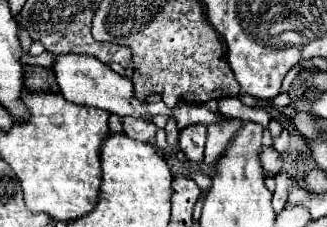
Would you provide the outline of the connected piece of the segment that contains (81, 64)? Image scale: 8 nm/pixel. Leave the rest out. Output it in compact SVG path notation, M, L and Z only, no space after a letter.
M58 55L56 63L54 63L54 73L56 73L56 81L60 85L60 93L70 103L90 105L90 107L104 109L108 113L130 115L130 117L138 117L144 121L152 121L152 117L156 117L156 115L170 115L170 109L166 107L164 101L146 103L146 101L136 99L134 85L128 77L114 73L108 65L104 65L102 61L98 61L90 55Z

